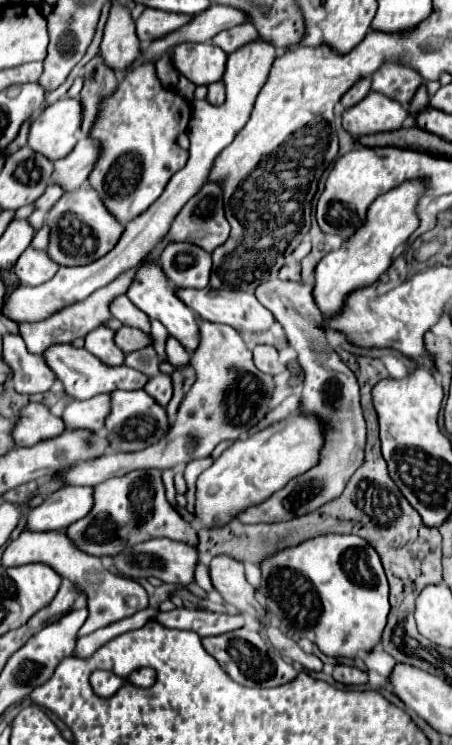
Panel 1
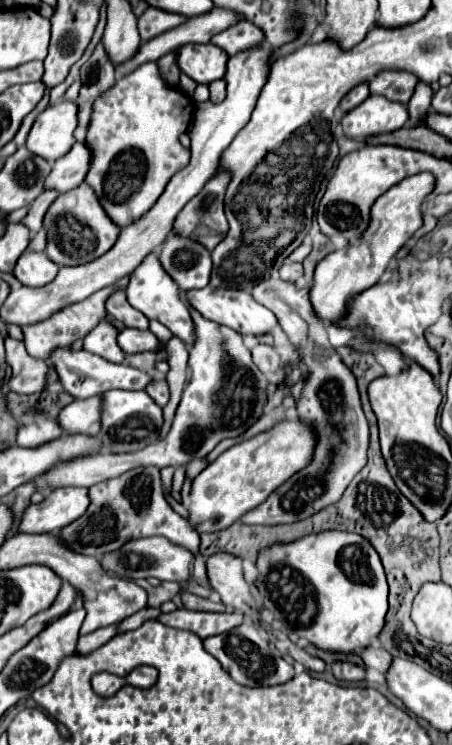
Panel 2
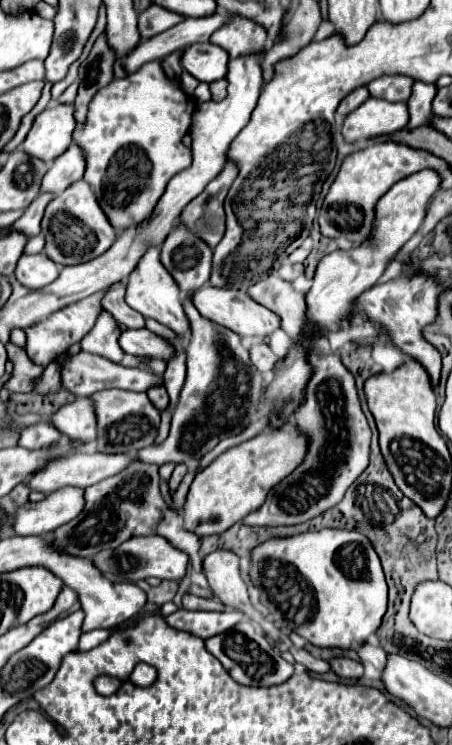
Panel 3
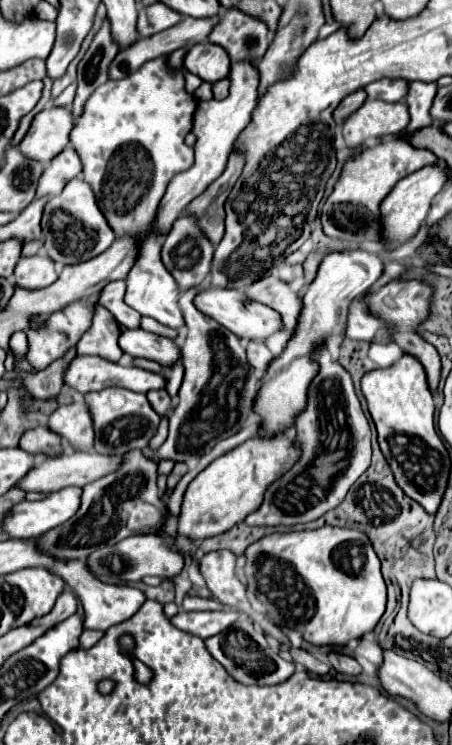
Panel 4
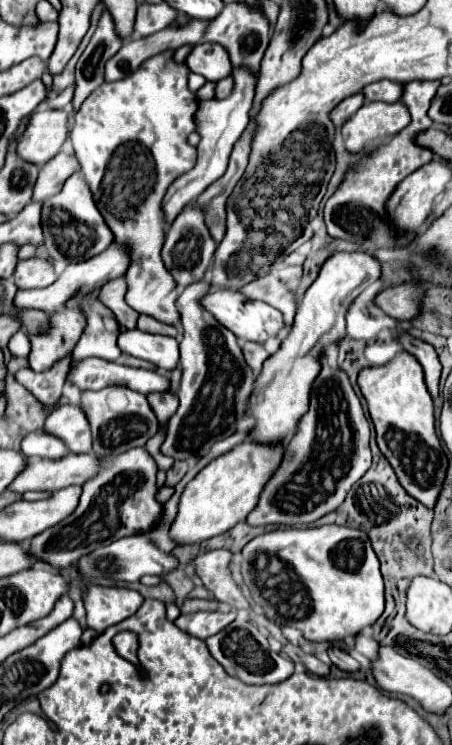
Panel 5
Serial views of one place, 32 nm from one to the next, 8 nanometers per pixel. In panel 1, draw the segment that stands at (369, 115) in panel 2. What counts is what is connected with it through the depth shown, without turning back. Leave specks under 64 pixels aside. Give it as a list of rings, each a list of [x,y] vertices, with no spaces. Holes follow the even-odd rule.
[[[370,92],[360,104],[342,112],[342,128],[358,138],[360,134],[398,130],[406,118],[408,110],[400,102]]]

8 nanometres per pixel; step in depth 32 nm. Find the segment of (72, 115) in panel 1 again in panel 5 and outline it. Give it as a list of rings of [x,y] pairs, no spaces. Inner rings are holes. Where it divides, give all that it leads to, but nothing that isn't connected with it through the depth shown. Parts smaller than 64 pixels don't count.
[[[42,108],[30,116],[28,128],[18,140],[16,154],[30,164],[44,166],[56,156],[66,140],[68,114],[62,110]]]

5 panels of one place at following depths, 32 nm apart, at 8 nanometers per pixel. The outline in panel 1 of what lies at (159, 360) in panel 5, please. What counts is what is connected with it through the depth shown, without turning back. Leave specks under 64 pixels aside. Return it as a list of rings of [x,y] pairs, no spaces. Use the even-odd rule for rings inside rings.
[[[122,326],[118,332],[116,332],[116,344],[120,350],[124,350],[126,354],[130,352],[136,352],[140,348],[148,348],[148,346],[154,346],[154,338],[146,332],[140,332],[136,328],[128,328],[128,326]]]

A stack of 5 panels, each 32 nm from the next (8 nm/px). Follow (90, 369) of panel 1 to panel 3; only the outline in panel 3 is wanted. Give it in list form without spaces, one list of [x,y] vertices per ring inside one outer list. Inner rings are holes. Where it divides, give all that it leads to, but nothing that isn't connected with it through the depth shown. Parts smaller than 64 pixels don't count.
[[[78,352],[72,358],[62,356],[60,360],[62,360],[62,384],[64,384],[64,388],[68,388],[70,392],[80,394],[80,396],[90,396],[92,392],[100,392],[100,390],[106,390],[106,388],[148,392],[148,388],[156,388],[156,386],[162,384],[162,378],[148,372],[148,370],[126,368],[126,366],[104,360],[102,356],[94,356],[94,354],[86,354],[86,352]]]

